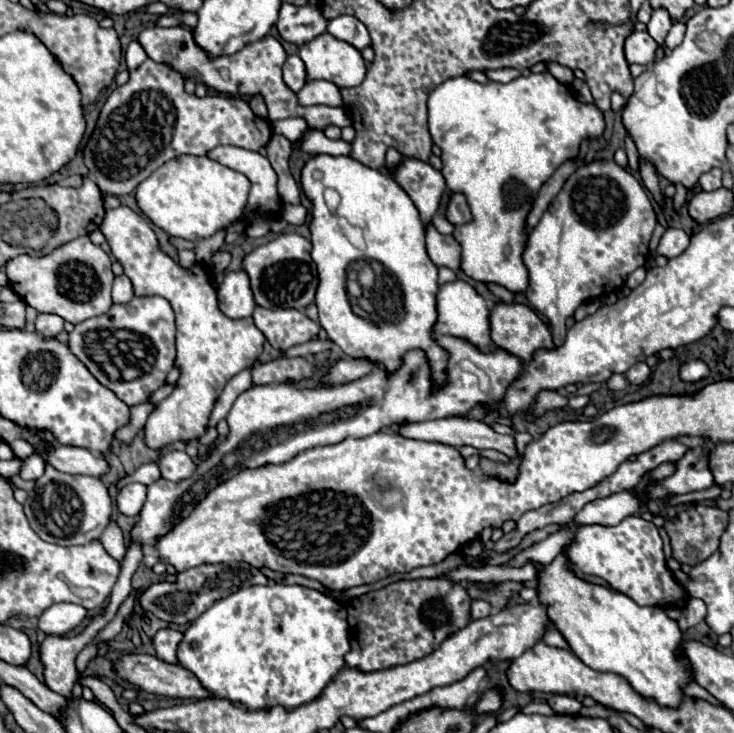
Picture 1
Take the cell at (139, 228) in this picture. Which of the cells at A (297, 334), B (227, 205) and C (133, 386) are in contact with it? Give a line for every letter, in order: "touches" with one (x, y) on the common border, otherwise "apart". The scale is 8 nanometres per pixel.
A: touches (259, 329)
B: touches (144, 215)
C: touches (173, 318)

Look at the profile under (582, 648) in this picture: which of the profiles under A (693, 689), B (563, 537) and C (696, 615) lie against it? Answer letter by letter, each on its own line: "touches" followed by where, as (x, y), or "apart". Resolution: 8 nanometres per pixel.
A: touches (684, 686)
B: touches (553, 559)
C: touches (679, 627)

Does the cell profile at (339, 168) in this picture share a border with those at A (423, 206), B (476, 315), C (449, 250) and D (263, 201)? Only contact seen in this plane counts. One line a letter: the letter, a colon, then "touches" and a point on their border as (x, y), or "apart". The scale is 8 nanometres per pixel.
A: touches (410, 199)
B: touches (436, 312)
C: touches (426, 248)
D: apart

